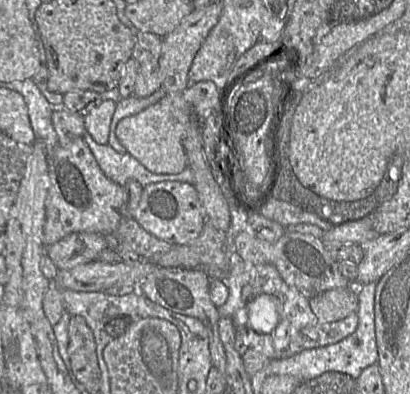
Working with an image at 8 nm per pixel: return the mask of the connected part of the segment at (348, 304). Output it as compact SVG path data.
M353 286L328 290L310 298L309 305L320 323L342 320L357 312L357 290Z

